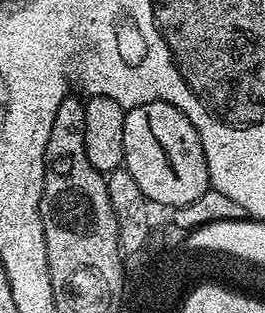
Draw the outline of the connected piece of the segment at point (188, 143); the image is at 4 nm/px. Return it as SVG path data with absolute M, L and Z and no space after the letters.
M164 101L141 103L126 110L123 165L155 207L171 205L176 210L212 188L205 151L193 123L180 109Z

